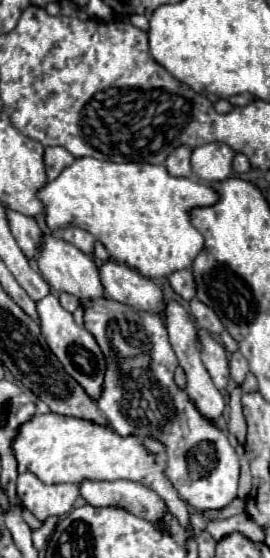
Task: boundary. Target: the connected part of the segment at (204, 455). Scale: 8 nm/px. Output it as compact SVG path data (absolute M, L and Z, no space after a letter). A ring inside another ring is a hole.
M93 298L93 300L79 300L81 308L85 310L85 328L95 336L97 344L101 346L105 360L107 360L107 376L103 396L99 398L99 410L113 426L113 430L121 436L153 436L165 444L167 452L167 478L179 492L179 496L197 512L205 510L223 510L237 498L237 484L239 484L239 458L235 448L229 444L227 434L207 422L191 402L187 402L185 392L181 392L173 382L173 372L177 368L177 356L167 340L165 322L159 314L153 312L139 312L131 306L125 306L111 298Z

